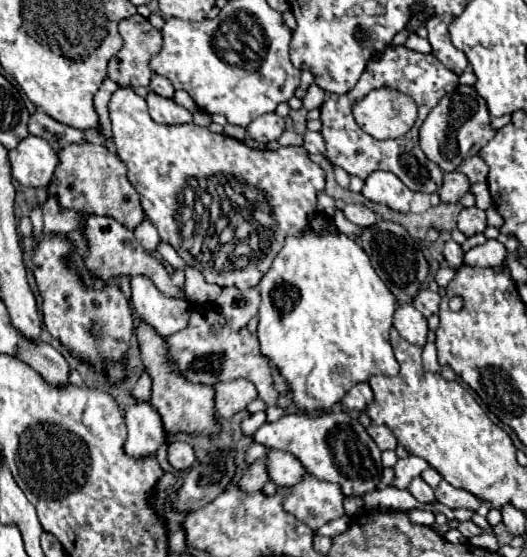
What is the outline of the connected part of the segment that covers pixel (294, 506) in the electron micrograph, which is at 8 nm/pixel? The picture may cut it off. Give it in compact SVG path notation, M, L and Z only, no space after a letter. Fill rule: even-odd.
M305 473L299 483L287 489L283 509L315 531L321 525L345 515L343 491L337 483L321 481Z

